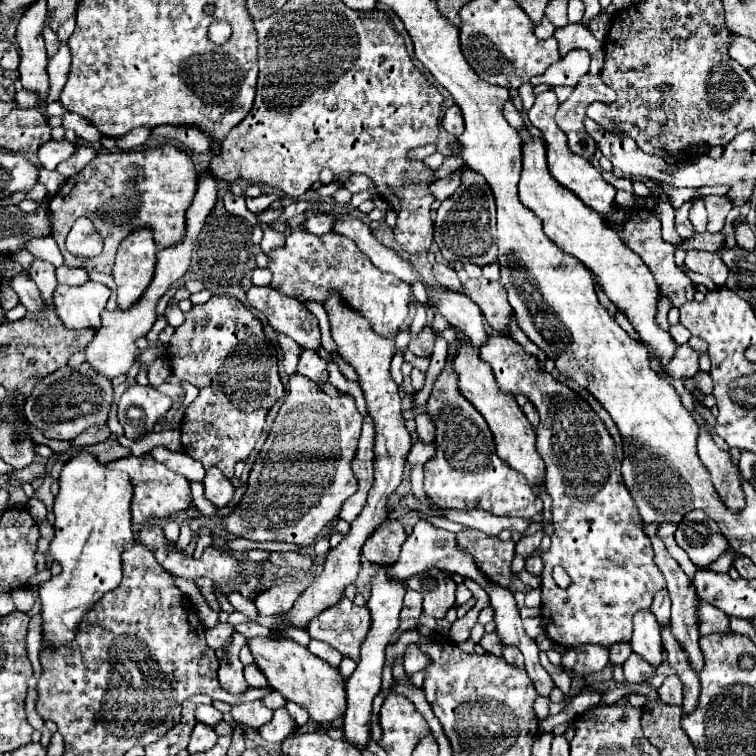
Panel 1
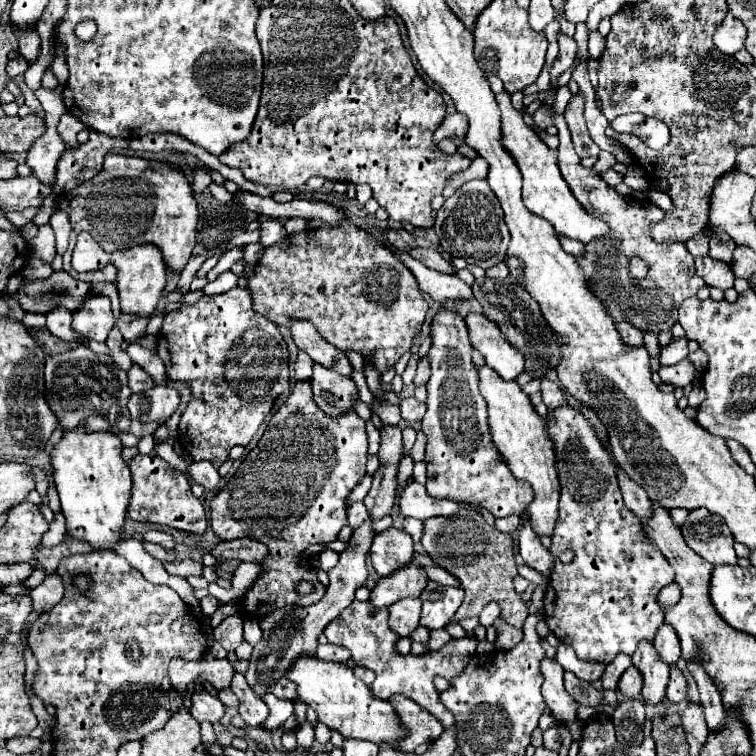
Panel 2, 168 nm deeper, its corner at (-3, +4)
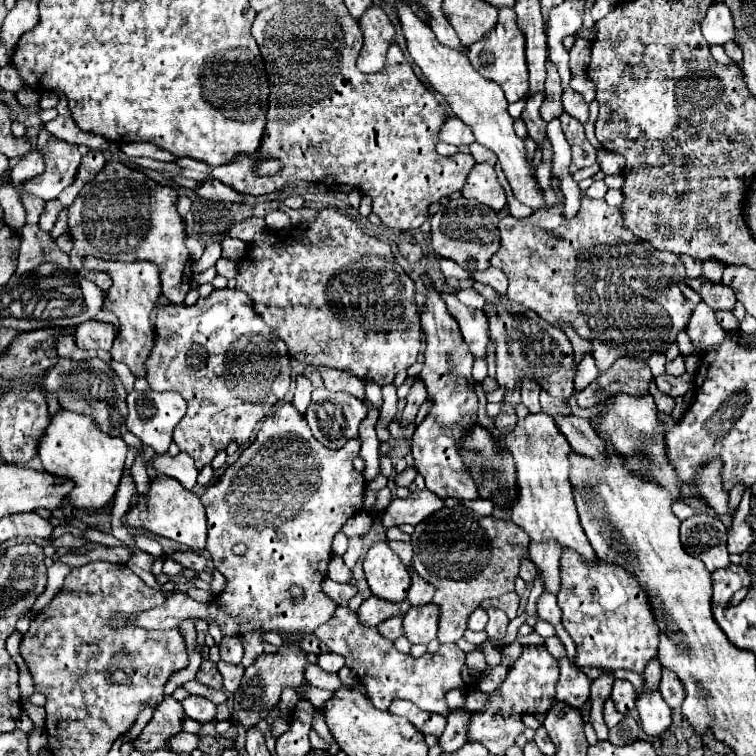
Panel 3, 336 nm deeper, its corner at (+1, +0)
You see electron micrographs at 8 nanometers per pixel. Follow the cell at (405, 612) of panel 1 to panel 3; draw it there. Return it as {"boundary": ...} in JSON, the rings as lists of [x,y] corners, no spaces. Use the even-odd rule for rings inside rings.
{"boundary":[[[392,617],[392,619],[384,621],[384,623],[380,623],[378,633],[380,633],[384,639],[396,641],[396,639],[402,637],[402,633],[404,633],[404,629],[402,629],[402,617]]]}

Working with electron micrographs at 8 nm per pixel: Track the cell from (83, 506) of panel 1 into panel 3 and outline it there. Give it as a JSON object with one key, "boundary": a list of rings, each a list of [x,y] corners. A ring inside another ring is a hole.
{"boundary":[[[66,409],[50,415],[48,429],[44,437],[40,437],[38,445],[38,457],[42,459],[44,469],[58,477],[70,477],[76,483],[68,495],[68,501],[72,507],[82,511],[100,511],[114,499],[126,453],[128,445],[120,437],[106,435],[90,415]]]}

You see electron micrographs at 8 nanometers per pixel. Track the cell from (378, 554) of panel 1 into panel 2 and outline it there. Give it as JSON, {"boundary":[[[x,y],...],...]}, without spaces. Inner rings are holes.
{"boundary":[[[390,527],[378,533],[370,547],[370,559],[380,577],[390,575],[392,571],[404,567],[414,555],[412,537],[396,527]]]}

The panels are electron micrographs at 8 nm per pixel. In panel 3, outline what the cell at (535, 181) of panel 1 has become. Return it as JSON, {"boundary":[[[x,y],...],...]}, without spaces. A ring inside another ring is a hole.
{"boundary":[[[396,1],[396,13],[398,13],[398,21],[402,27],[402,33],[406,39],[406,49],[410,53],[410,57],[422,69],[428,83],[440,95],[446,97],[452,113],[456,117],[460,117],[464,123],[468,123],[468,127],[474,131],[476,141],[498,155],[502,171],[506,173],[506,179],[514,191],[514,197],[518,201],[522,201],[524,205],[532,207],[534,211],[544,207],[542,191],[540,191],[536,179],[532,177],[532,167],[526,163],[524,141],[514,133],[512,117],[508,115],[508,101],[504,97],[504,91],[494,81],[484,79],[470,65],[470,61],[464,53],[456,53],[454,49],[440,45],[440,41],[436,39],[432,29],[424,21],[420,21],[420,17],[416,17],[416,13],[412,13],[410,5],[404,5],[404,1]]]}

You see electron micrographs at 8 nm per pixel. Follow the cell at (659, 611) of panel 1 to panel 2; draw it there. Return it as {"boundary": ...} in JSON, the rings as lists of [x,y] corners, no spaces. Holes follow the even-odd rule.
{"boundary":[[[668,623],[660,625],[660,629],[656,631],[656,637],[654,637],[654,645],[656,645],[660,657],[666,663],[676,663],[678,661],[678,657],[680,657],[680,641],[678,641],[676,631],[672,629],[672,625],[668,625]]]}

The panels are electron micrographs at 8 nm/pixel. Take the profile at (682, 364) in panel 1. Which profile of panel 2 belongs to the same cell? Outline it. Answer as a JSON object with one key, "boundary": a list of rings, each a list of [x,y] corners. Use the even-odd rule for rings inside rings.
{"boundary":[[[688,357],[682,359],[682,361],[676,363],[676,365],[660,367],[658,375],[660,375],[660,379],[662,379],[664,383],[668,383],[668,385],[672,385],[672,387],[692,385],[692,383],[696,381],[696,377],[698,377],[696,367],[694,367],[694,363],[692,363]]]}

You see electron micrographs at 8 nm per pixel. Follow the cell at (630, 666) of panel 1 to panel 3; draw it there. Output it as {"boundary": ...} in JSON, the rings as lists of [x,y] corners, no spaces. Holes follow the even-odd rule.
{"boundary":[[[616,679],[610,697],[612,697],[614,707],[616,707],[618,713],[624,713],[624,715],[630,715],[632,713],[634,699],[636,699],[636,691],[634,691],[632,683],[622,681],[622,679]]]}

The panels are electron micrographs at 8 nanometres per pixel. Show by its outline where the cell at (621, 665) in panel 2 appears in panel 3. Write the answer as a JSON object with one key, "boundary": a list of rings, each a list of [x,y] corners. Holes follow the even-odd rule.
{"boundary":[[[602,675],[592,681],[592,689],[590,689],[590,723],[596,731],[598,741],[606,741],[608,737],[608,727],[602,719],[602,713],[604,713],[604,703],[610,697],[612,683],[614,683],[612,675]]]}

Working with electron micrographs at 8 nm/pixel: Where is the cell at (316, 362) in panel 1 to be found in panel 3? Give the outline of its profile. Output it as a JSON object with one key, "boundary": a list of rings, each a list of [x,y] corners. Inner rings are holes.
{"boundary":[[[318,387],[312,393],[312,401],[304,417],[316,441],[320,441],[328,449],[342,449],[352,437],[358,437],[358,425],[366,417],[366,413],[368,413],[368,405],[364,401],[350,397],[348,393],[332,393],[326,387]]]}

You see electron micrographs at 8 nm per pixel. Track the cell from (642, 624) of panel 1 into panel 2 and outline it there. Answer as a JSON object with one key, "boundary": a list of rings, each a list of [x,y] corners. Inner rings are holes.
{"boundary":[[[640,641],[636,653],[632,655],[632,663],[642,671],[644,687],[642,695],[648,703],[658,703],[664,699],[664,689],[668,683],[670,665],[666,661],[660,661],[660,655],[656,653],[656,647],[652,641]]]}

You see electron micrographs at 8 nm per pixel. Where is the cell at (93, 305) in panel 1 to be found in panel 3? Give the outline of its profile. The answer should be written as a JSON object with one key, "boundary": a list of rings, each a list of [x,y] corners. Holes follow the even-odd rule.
{"boundary":[[[86,321],[84,325],[76,327],[74,339],[80,349],[112,349],[112,341],[116,337],[116,329],[110,323],[98,323],[98,321]]]}

